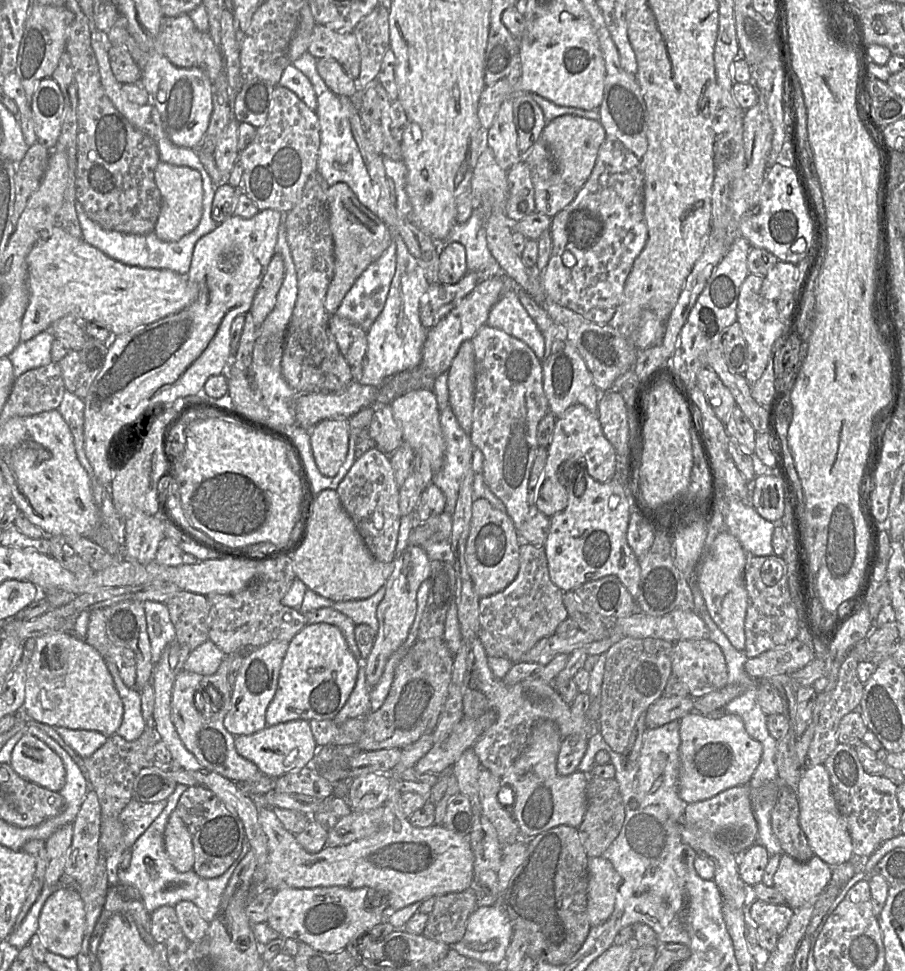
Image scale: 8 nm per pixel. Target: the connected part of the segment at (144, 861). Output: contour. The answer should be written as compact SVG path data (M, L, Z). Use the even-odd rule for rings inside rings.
M177 784L174 792L166 799L167 805L160 815L152 822L147 830L135 841L131 848L131 862L127 869L119 869L117 872L121 889L130 895L132 899L141 899L146 910L151 914L162 906L174 907L181 901L194 903L201 911L202 917L210 923L216 917L226 886L237 868L250 850L250 843L245 836L240 855L234 863L220 876L215 878L202 878L192 869L187 872L179 872L172 865L165 850L163 834L170 814L176 809L182 793L188 788L183 784Z

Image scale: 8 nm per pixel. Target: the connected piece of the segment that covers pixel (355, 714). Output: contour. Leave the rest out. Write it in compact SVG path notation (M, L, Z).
M358 659L358 674L355 687L340 712L333 718L341 724L351 718L365 717L370 712L370 686L366 680L366 660Z

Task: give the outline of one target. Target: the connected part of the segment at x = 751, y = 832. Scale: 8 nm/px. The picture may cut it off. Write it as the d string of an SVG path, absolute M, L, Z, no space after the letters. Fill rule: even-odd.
M748 784L729 788L709 799L689 803L683 817L688 825L708 833L721 848L737 857L758 843L758 824Z

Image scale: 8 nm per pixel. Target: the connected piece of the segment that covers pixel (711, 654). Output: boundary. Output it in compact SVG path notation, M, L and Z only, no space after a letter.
M708 638L675 642L671 672L687 686L693 699L723 688L728 680L722 650Z

